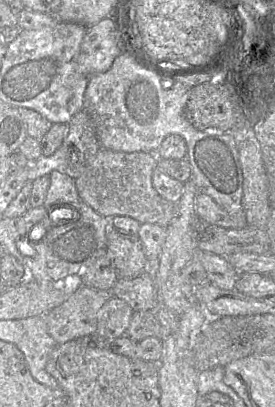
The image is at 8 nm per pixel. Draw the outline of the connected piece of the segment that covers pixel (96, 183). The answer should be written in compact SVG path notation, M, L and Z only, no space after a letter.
M100 148L93 161L74 180L80 198L107 219L129 216L140 224L153 223L167 227L176 216L176 203L163 199L152 184L157 164L155 153L119 152Z

